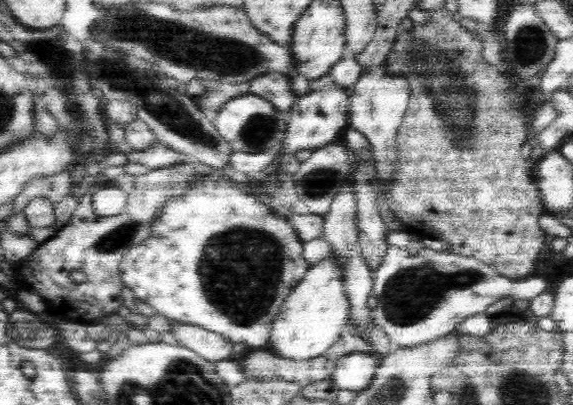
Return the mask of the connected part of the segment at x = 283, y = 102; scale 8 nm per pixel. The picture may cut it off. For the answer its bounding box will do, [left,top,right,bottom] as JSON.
[251,73,294,112]

